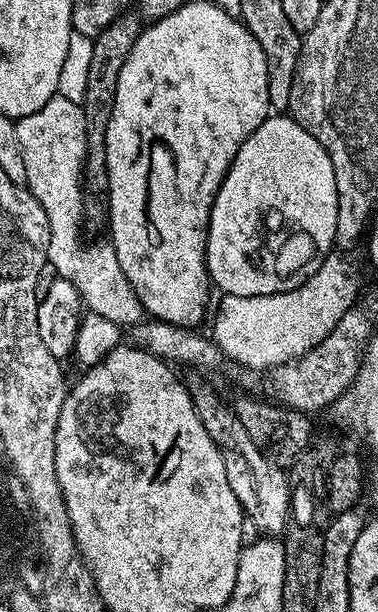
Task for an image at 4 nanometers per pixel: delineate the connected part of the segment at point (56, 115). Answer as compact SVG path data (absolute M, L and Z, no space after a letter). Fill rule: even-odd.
M55 96L38 108L32 115L27 115L16 122L18 144L22 148L22 160L26 163L27 189L42 204L46 212L46 220L50 224L50 244L48 245L48 266L56 269L59 277L70 280L74 288L78 288L83 303L91 313L106 316L114 320L122 328L131 328L145 317L146 311L138 300L130 280L126 280L126 272L118 264L118 256L110 248L104 250L80 250L80 218L86 214L86 194L82 189L84 173L84 157L88 141L86 140L86 116L84 107L74 100L66 100Z

